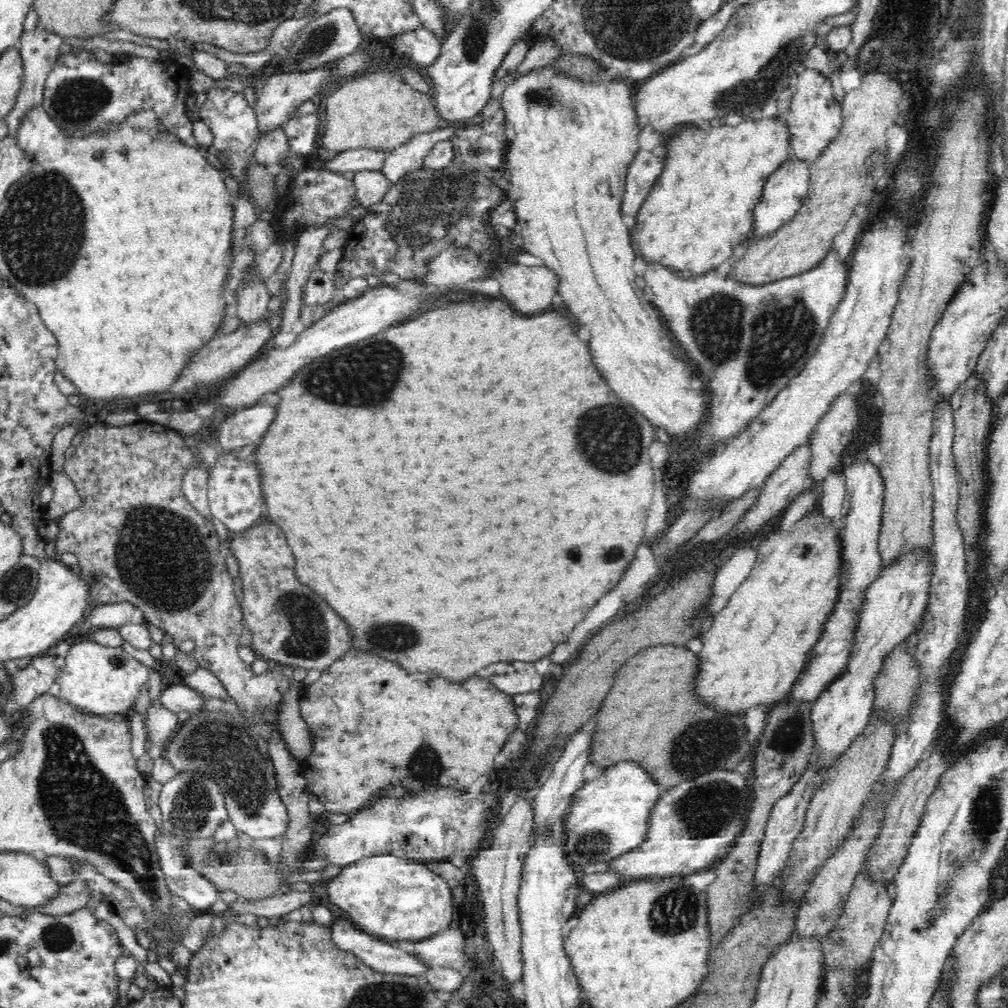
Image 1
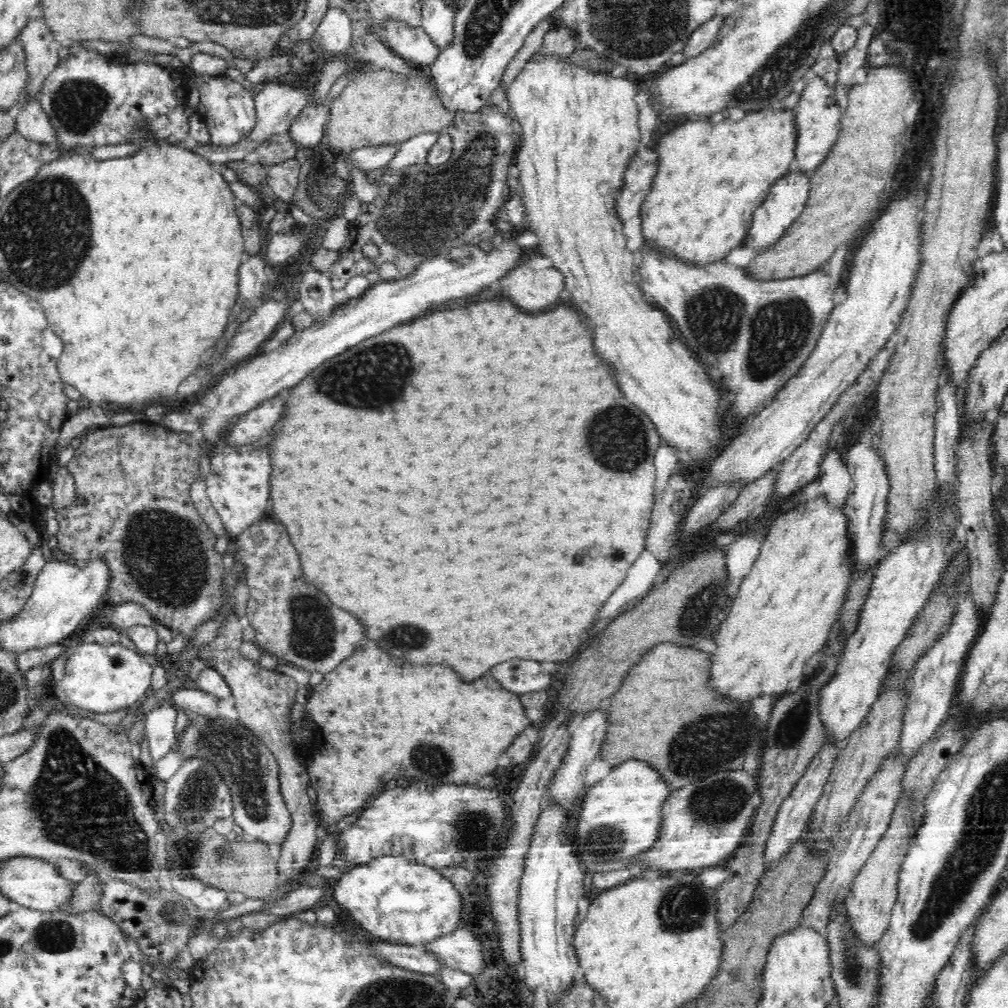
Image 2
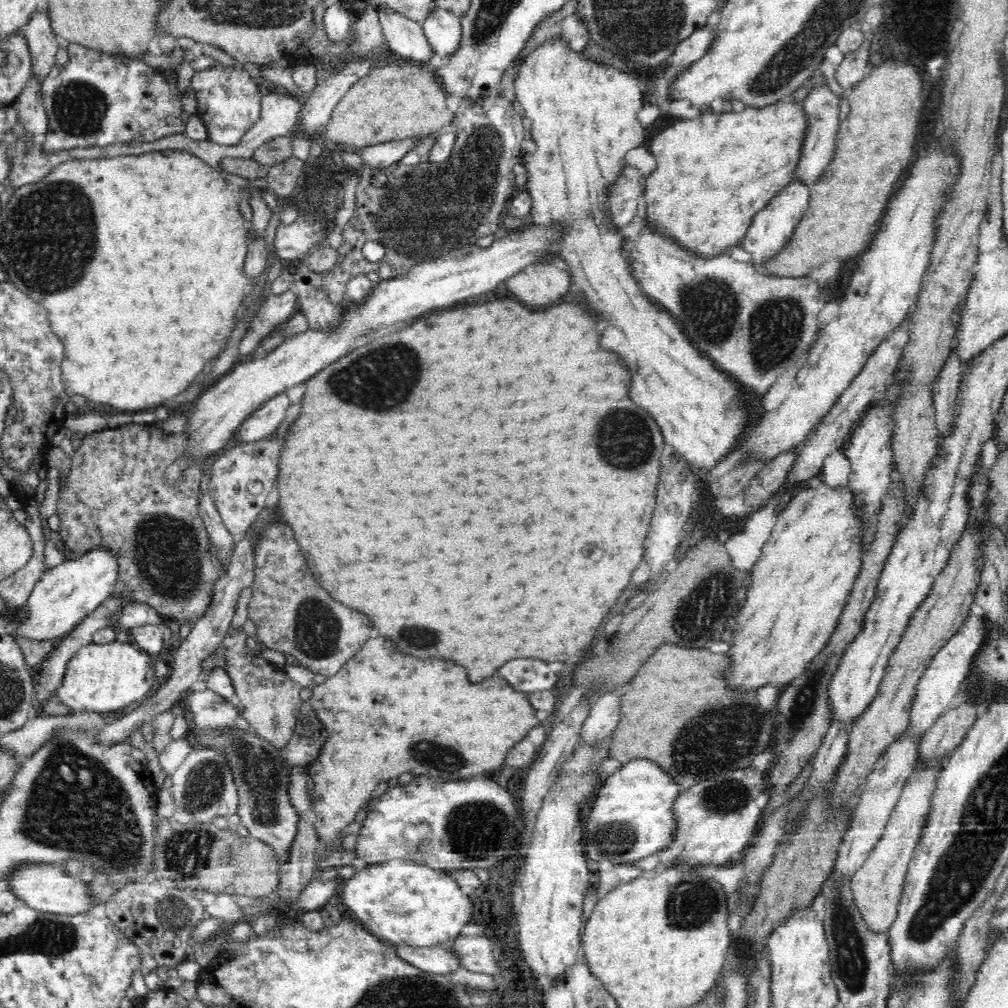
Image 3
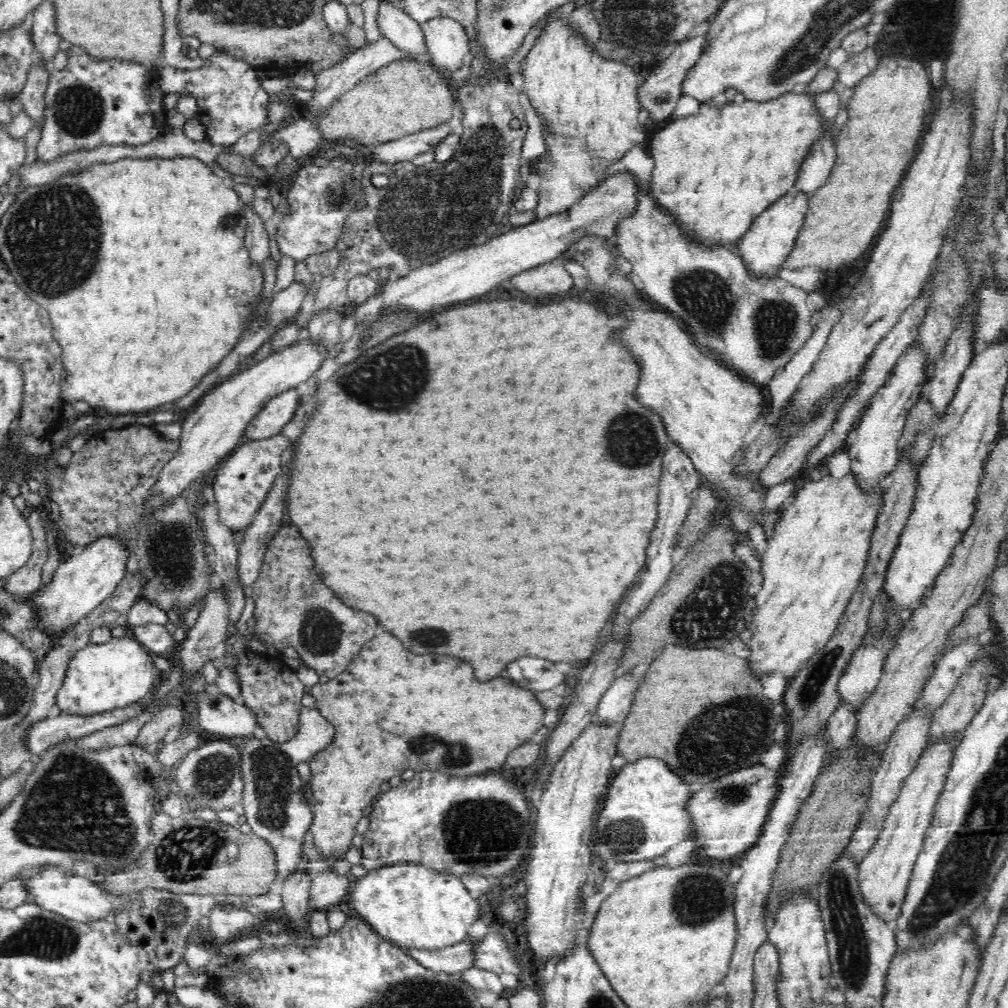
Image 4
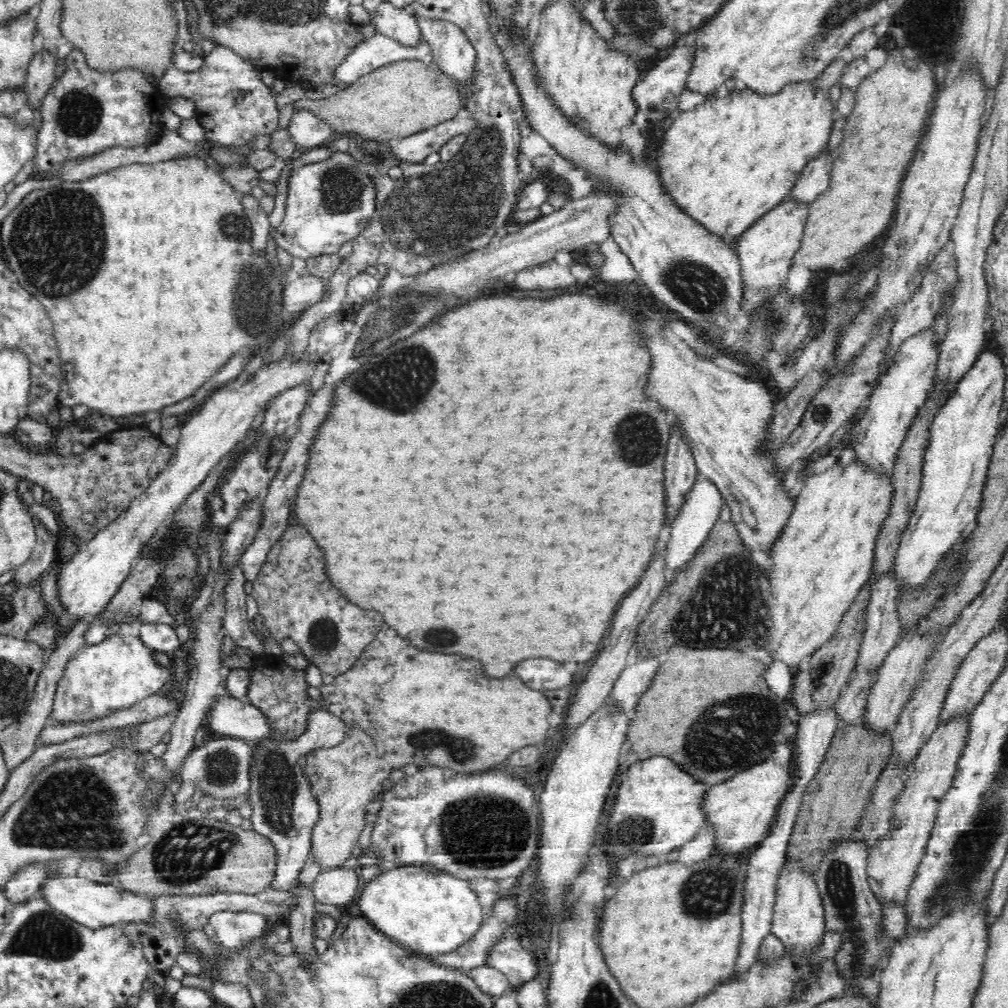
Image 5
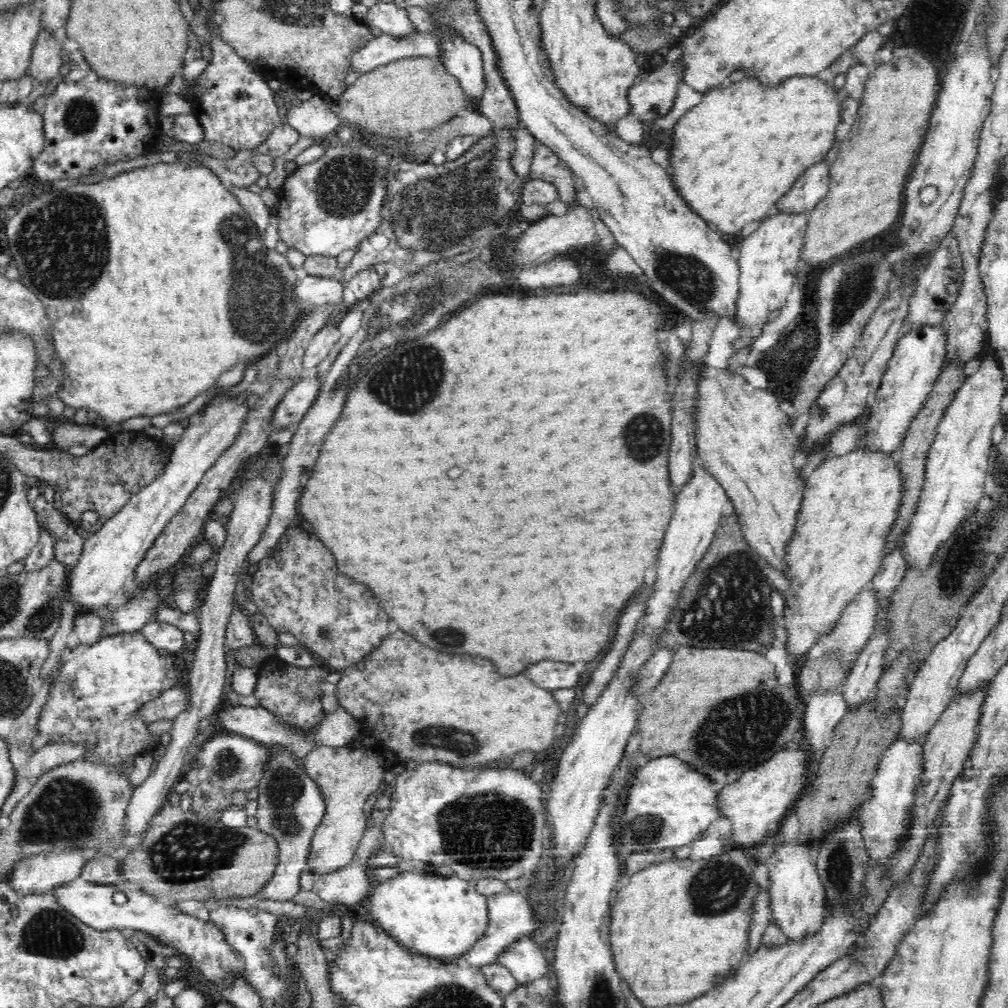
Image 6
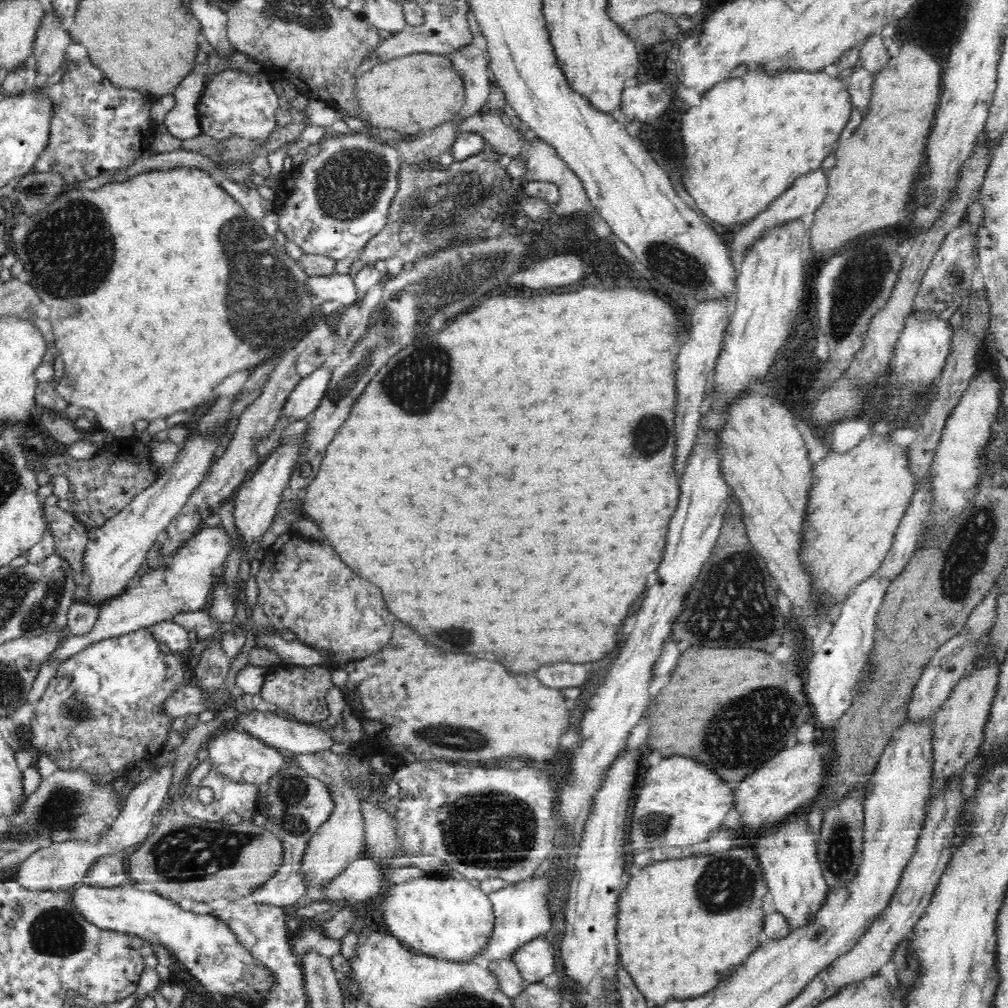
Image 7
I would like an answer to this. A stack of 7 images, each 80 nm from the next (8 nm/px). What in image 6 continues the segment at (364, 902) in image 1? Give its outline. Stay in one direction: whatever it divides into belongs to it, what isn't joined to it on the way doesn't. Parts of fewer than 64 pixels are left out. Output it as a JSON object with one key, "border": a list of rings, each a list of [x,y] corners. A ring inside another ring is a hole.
{"border":[[[400,872],[380,884],[374,884],[366,908],[374,920],[402,946],[418,955],[459,961],[474,948],[489,928],[490,916],[486,895],[468,880],[458,876]]]}

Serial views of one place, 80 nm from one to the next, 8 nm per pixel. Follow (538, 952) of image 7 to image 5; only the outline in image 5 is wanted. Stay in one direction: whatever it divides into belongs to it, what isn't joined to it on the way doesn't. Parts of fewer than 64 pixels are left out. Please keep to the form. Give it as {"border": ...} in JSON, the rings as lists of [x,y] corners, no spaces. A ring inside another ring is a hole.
{"border":[[[514,933],[506,934],[500,942],[496,942],[486,965],[494,966],[524,983],[534,980],[540,972],[538,958],[522,946],[520,938],[516,938]]]}

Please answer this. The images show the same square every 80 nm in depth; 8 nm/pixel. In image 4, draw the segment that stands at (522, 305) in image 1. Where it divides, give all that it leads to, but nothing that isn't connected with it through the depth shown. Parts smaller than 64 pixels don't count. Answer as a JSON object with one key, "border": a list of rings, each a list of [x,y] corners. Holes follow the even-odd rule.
{"border":[[[550,261],[519,272],[510,280],[512,280],[510,284],[514,284],[520,292],[526,292],[530,296],[554,294],[554,292],[564,292],[568,288],[574,288],[572,276],[564,269],[564,265],[557,261]]]}

